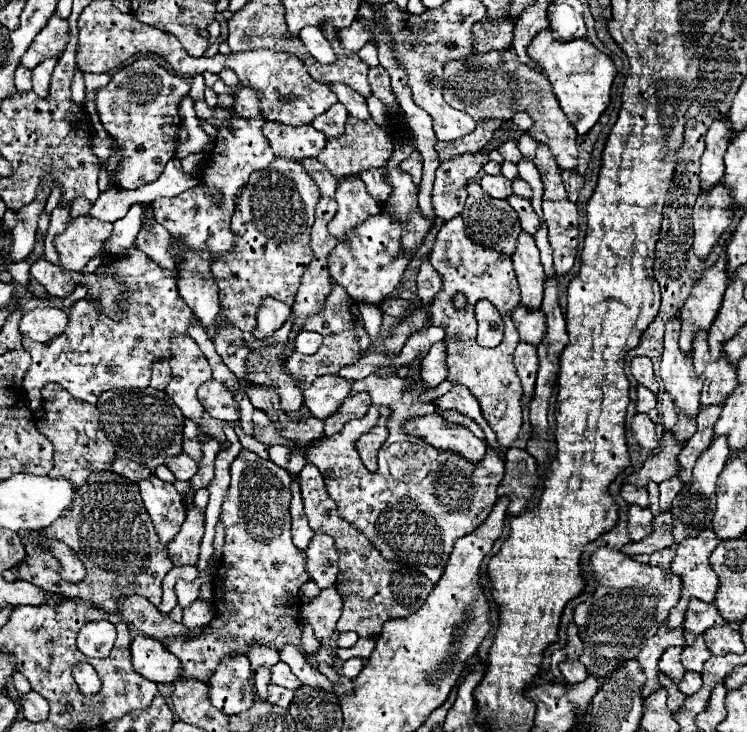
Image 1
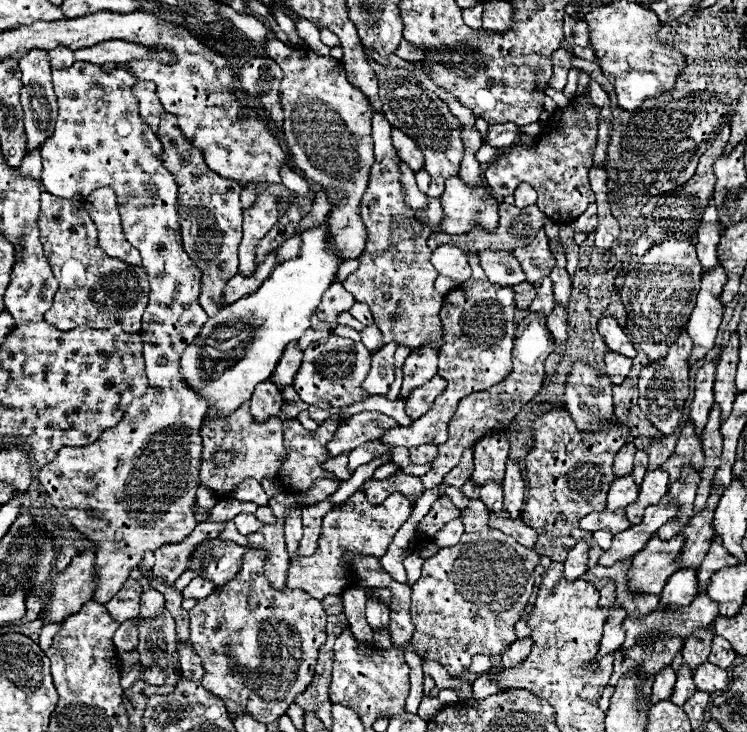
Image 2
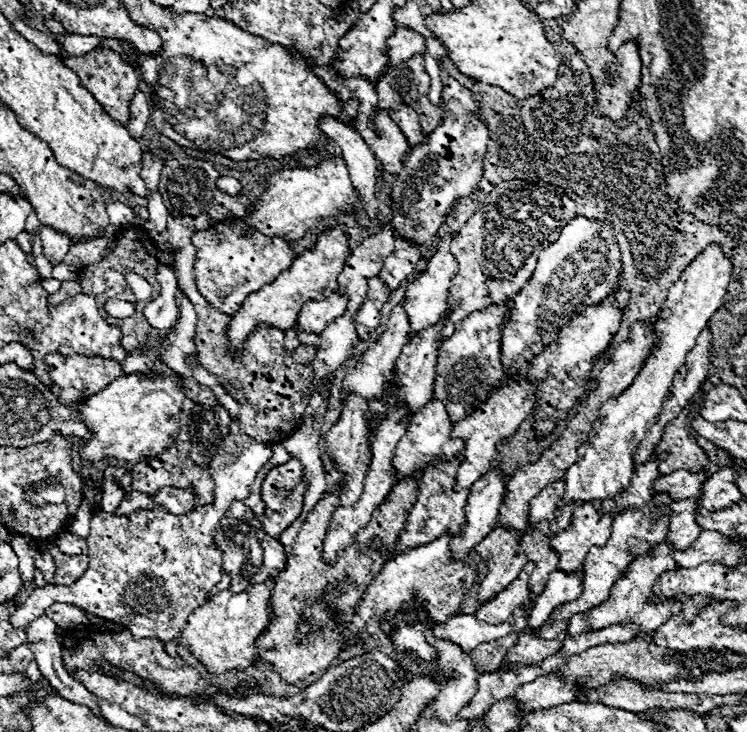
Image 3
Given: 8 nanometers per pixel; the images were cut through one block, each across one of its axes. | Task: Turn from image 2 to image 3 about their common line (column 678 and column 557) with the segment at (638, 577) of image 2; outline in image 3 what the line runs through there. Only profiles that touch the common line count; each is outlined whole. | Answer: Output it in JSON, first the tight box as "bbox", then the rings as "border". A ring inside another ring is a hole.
{"bbox":[550,502,612,572],"border":[[[584,502],[576,506],[570,526],[550,540],[560,558],[558,570],[576,572],[582,566],[590,546],[606,544],[610,536],[610,524],[612,516],[596,508],[596,502]]]}

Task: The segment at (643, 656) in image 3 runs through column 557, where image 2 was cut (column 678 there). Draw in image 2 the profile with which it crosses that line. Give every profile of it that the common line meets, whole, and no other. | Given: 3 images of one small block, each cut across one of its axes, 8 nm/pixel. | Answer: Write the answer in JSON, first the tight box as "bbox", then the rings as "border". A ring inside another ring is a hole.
{"bbox":[670,666,696,706],"border":[[[682,666],[682,668],[678,670],[678,680],[676,680],[676,684],[674,684],[674,692],[672,692],[672,696],[670,696],[670,702],[678,704],[678,706],[684,706],[684,702],[686,702],[694,692],[696,692],[696,684],[694,684],[694,680],[692,680],[692,670],[686,668],[686,666]]]}

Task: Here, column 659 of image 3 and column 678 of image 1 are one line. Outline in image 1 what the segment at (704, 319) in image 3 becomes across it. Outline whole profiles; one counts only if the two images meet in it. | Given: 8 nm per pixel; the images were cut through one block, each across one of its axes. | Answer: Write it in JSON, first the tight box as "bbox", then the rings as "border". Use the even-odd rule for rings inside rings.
{"bbox":[660,318,702,418],"border":[[[672,318],[664,334],[660,378],[664,382],[664,390],[674,400],[676,412],[686,414],[688,418],[696,418],[700,412],[698,398],[700,398],[702,378],[696,376],[692,360],[680,352],[678,334],[680,334],[680,322],[678,318]]]}

